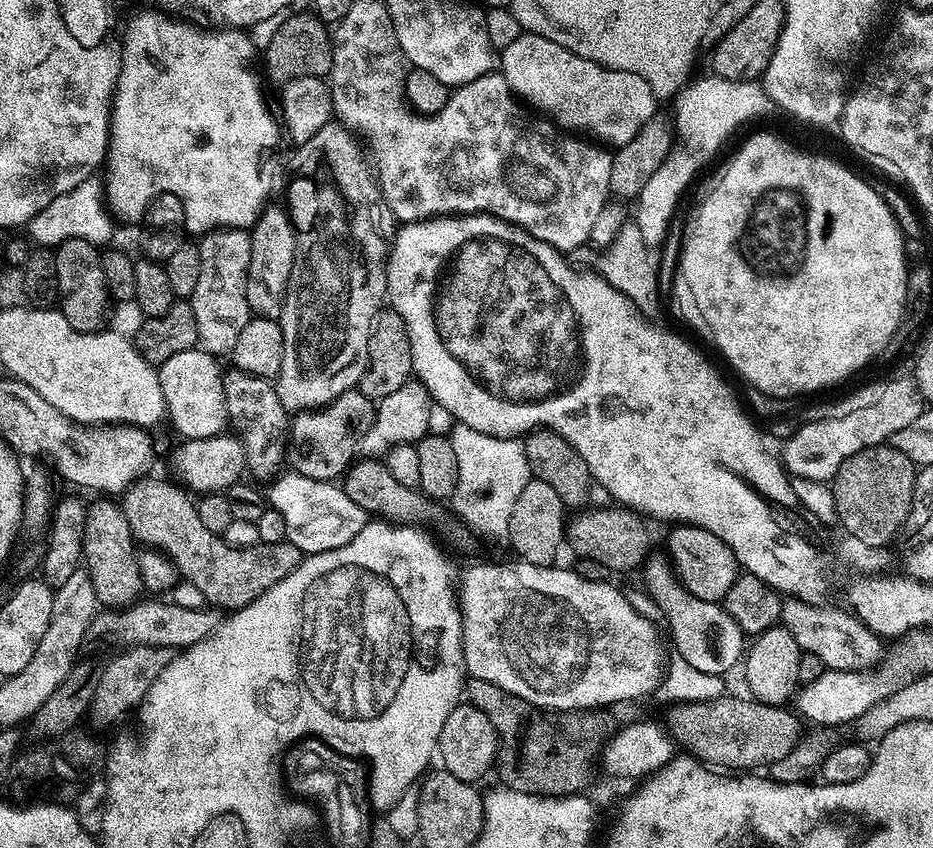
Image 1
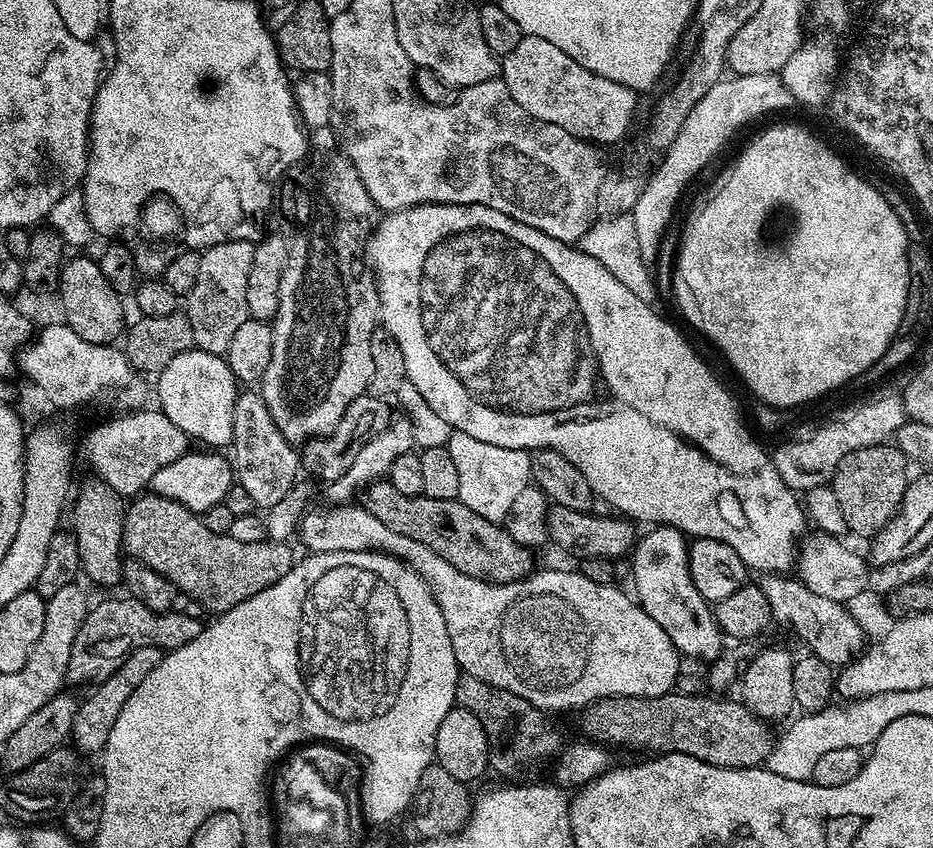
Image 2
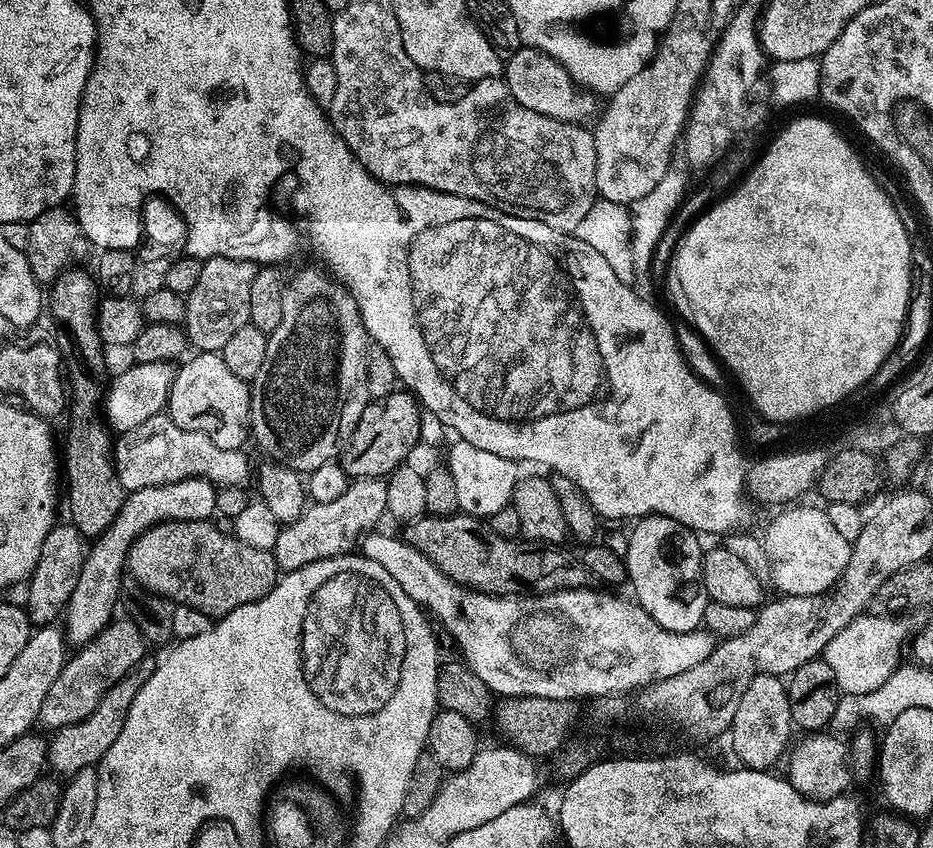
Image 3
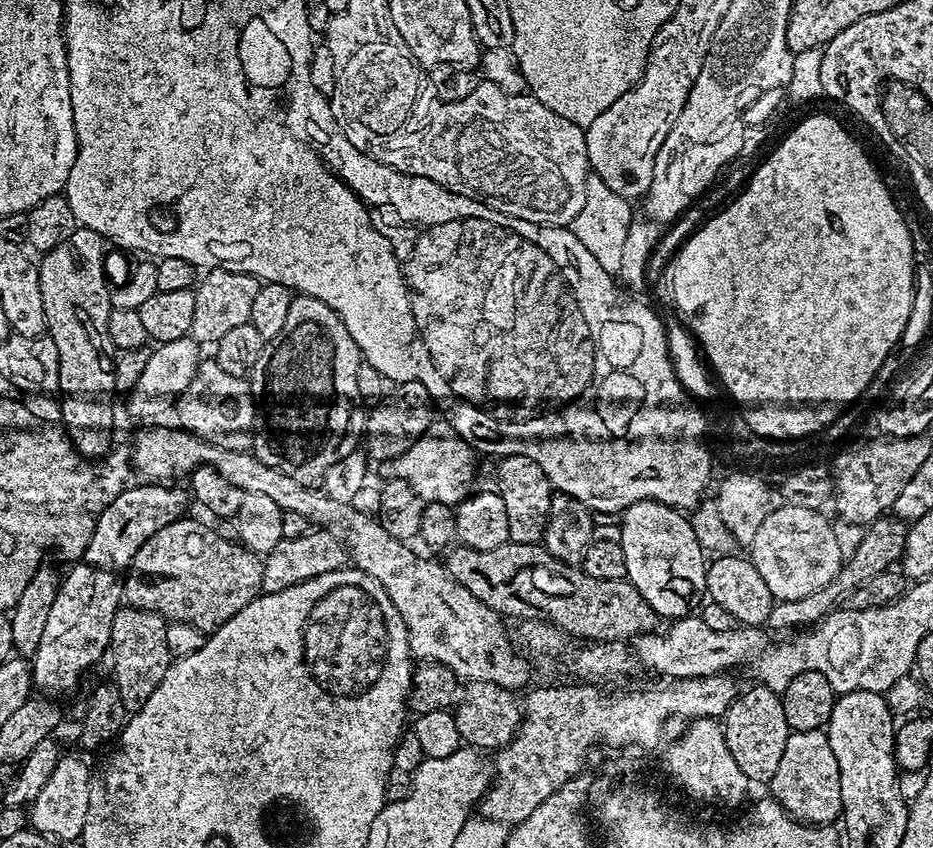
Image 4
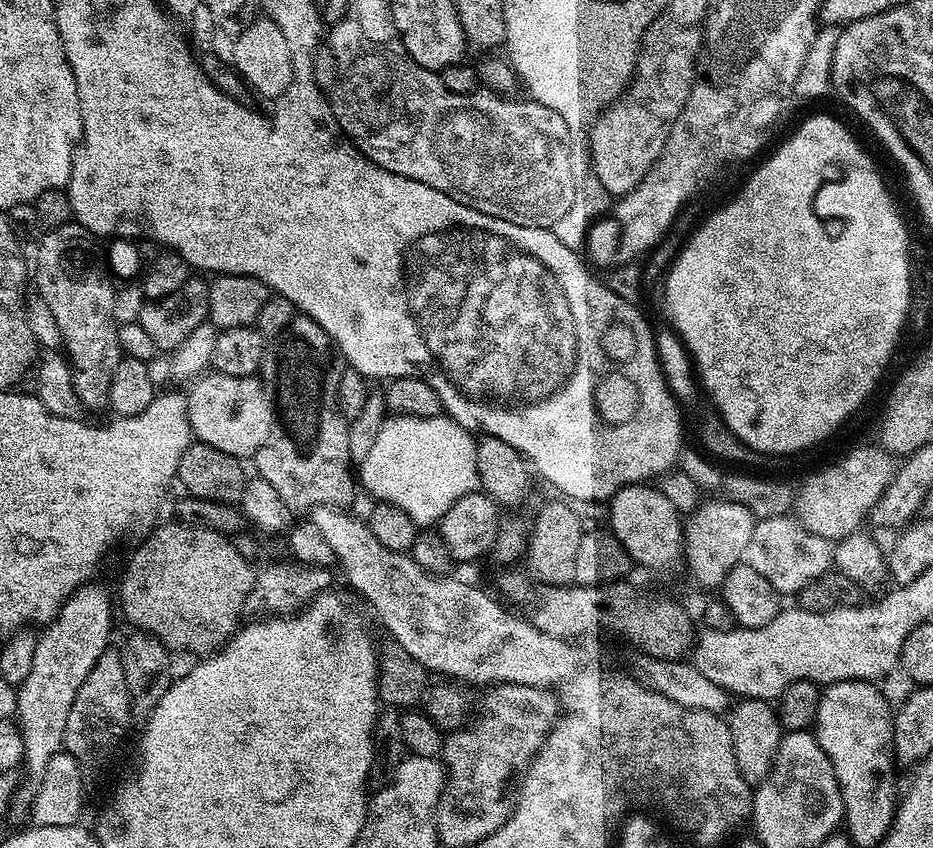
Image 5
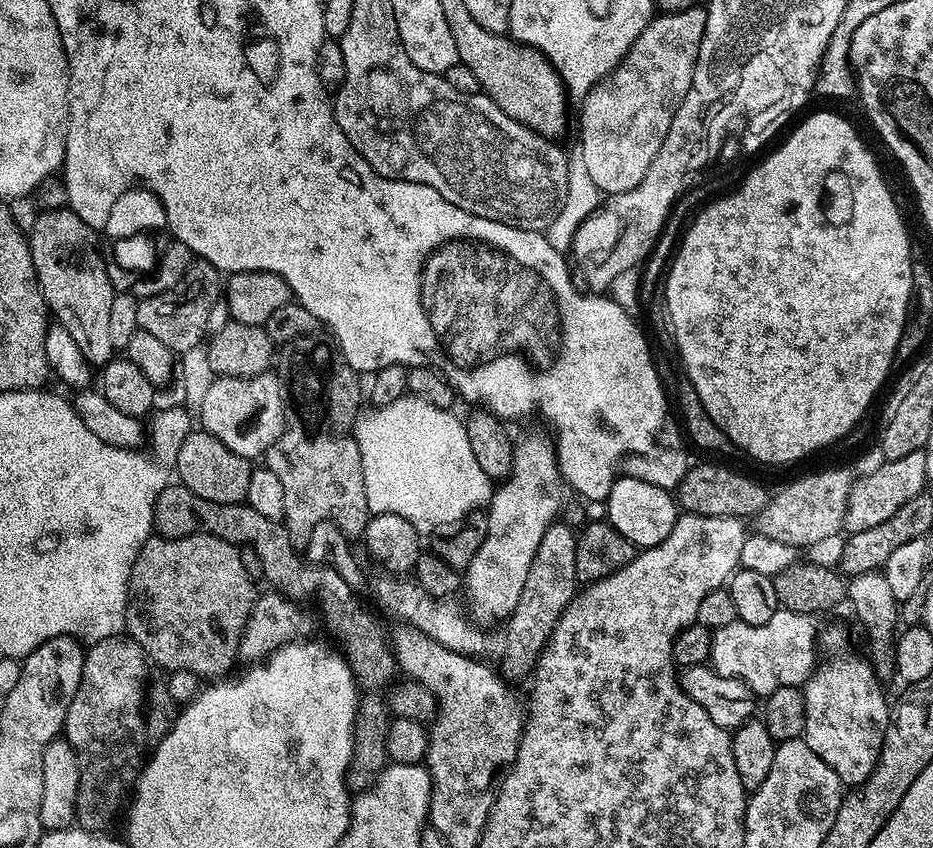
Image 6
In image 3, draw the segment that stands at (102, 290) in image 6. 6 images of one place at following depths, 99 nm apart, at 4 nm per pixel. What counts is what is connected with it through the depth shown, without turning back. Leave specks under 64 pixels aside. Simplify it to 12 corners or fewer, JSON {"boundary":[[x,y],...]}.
{"boundary":[[69,267],[50,288],[68,331],[80,411],[64,444],[70,522],[104,533],[126,495],[102,400],[97,277]]}

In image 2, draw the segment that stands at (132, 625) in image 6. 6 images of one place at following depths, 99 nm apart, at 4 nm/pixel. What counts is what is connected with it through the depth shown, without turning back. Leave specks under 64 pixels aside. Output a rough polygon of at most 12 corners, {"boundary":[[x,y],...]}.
{"boundary":[[141,494],[123,551],[212,614],[262,594],[292,546],[213,534]]}

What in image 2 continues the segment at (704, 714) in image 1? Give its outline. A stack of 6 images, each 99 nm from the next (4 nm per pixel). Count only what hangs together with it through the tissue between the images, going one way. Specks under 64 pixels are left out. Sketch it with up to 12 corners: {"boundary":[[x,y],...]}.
{"boundary":[[608,696],[583,737],[755,768],[776,741],[743,701]]}

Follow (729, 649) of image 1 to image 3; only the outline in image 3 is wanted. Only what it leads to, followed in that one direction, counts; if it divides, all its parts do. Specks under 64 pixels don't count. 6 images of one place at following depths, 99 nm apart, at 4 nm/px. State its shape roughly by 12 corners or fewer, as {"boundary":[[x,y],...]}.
{"boundary":[[671,514],[628,536],[636,603],[667,632],[709,602],[701,537]]}

